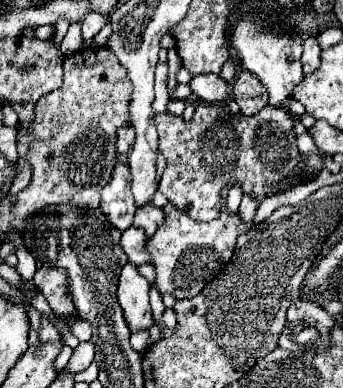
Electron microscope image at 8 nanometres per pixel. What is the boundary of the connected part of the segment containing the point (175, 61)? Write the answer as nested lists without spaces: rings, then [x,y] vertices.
[[[168,49],[168,67],[170,67],[170,81],[168,81],[168,89],[174,91],[176,87],[176,71],[182,67],[180,55],[176,49]]]

